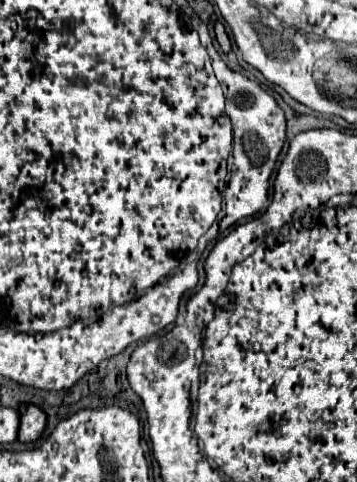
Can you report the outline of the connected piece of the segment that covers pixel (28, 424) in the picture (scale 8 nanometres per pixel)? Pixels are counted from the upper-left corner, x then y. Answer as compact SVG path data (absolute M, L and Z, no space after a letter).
M21 405L19 409L21 425L19 425L19 441L21 443L35 443L47 425L47 415L35 405Z

